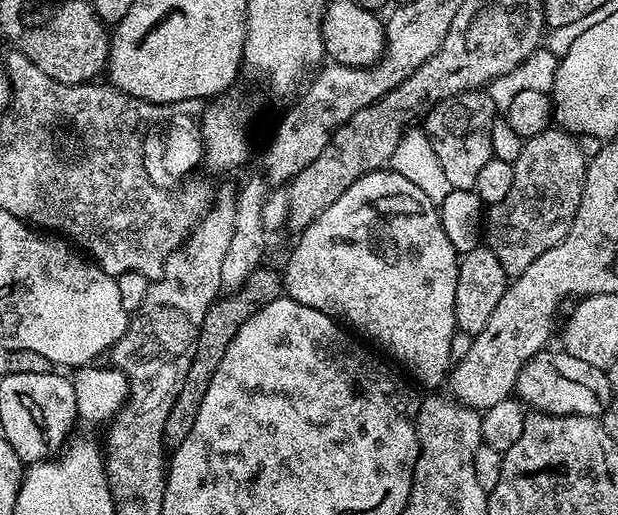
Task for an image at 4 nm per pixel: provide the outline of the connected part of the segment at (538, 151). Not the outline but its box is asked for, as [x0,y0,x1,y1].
[483,128,587,275]

